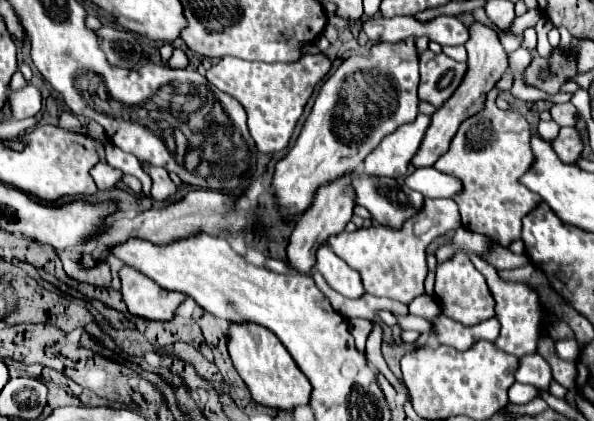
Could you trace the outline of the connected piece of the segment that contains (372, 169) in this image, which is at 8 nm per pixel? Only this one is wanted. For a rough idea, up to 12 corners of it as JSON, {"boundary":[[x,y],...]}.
{"boundary":[[431,116],[403,124],[365,158],[363,174],[405,176]]}

